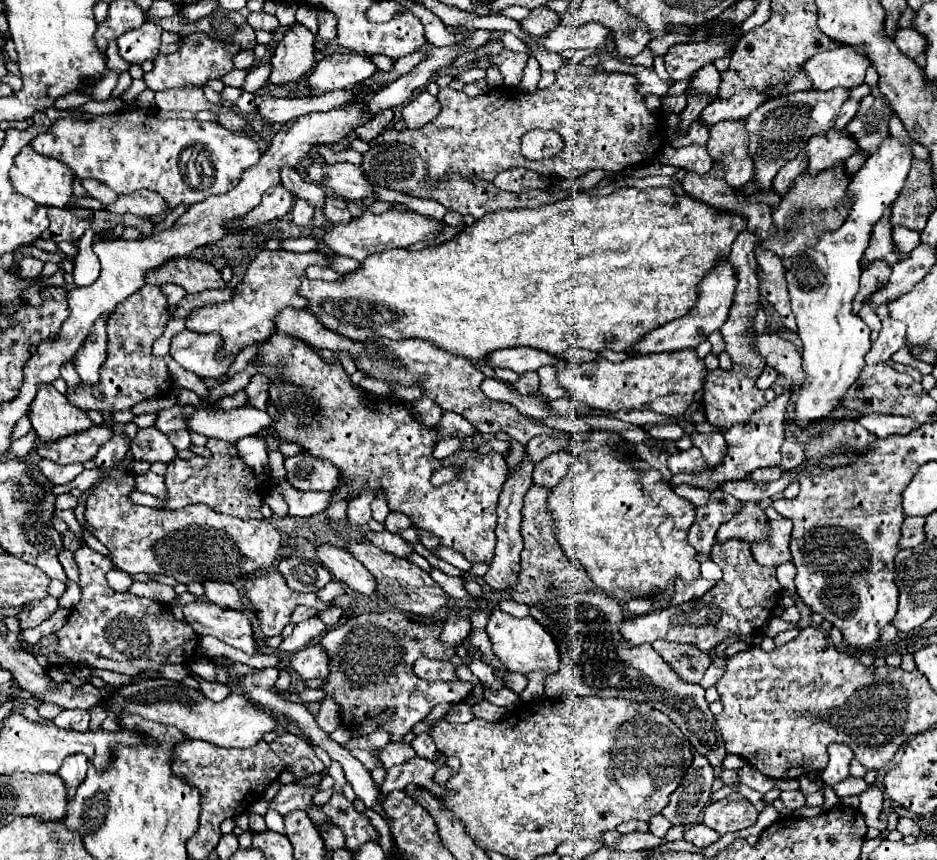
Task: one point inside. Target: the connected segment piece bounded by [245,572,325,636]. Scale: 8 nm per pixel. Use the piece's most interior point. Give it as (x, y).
(274, 601)

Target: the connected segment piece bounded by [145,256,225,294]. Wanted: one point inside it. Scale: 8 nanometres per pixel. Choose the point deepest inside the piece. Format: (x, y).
(194, 275)

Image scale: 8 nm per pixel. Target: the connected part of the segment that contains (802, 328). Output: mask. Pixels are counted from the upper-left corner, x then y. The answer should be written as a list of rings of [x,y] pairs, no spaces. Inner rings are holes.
[[[887,138],[849,182],[843,200],[843,208],[847,208],[843,226],[833,232],[821,232],[817,244],[805,250],[803,264],[801,256],[795,256],[791,270],[787,272],[791,308],[803,342],[803,368],[809,374],[801,386],[801,396],[795,408],[795,422],[801,426],[831,418],[829,414],[839,406],[841,396],[865,366],[865,354],[871,348],[871,330],[865,320],[853,312],[853,298],[859,292],[861,276],[859,262],[869,246],[873,226],[881,220],[885,208],[897,200],[909,174],[911,160],[913,154],[909,146]]]

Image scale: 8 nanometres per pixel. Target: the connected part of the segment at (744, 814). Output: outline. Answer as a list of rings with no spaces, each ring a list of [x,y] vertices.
[[[733,792],[719,802],[711,802],[703,812],[703,824],[717,830],[719,834],[737,832],[751,824],[755,824],[759,812],[755,806],[743,798],[741,794]]]

